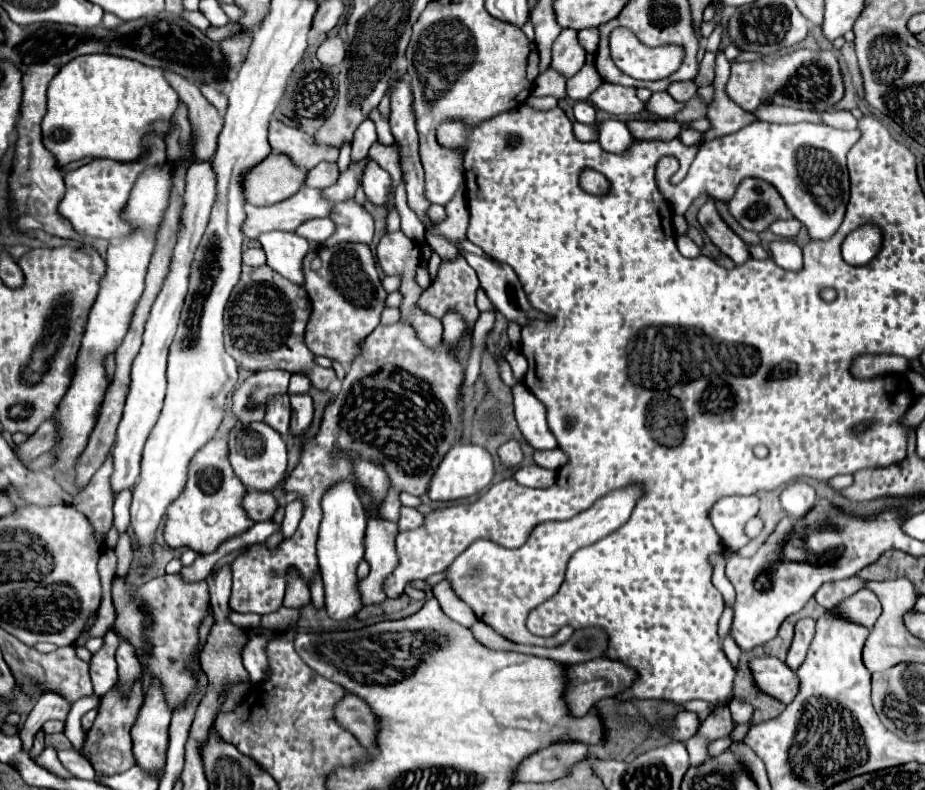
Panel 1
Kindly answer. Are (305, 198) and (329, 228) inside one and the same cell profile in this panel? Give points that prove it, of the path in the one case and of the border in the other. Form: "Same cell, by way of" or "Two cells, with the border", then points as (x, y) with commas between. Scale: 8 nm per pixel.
Two cells, with the border (295, 232), (295, 230), (306, 221), (311, 221), (317, 218), (331, 218)

